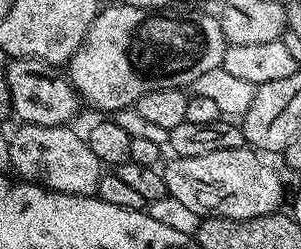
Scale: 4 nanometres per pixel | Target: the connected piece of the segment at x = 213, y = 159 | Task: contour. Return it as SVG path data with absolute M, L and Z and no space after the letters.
M251 147L210 151L210 155L197 157L173 156L171 160L162 169L168 196L178 199L178 203L183 203L201 219L254 219L258 215L275 213L283 206L280 204L284 201L284 185L280 182L279 175Z

